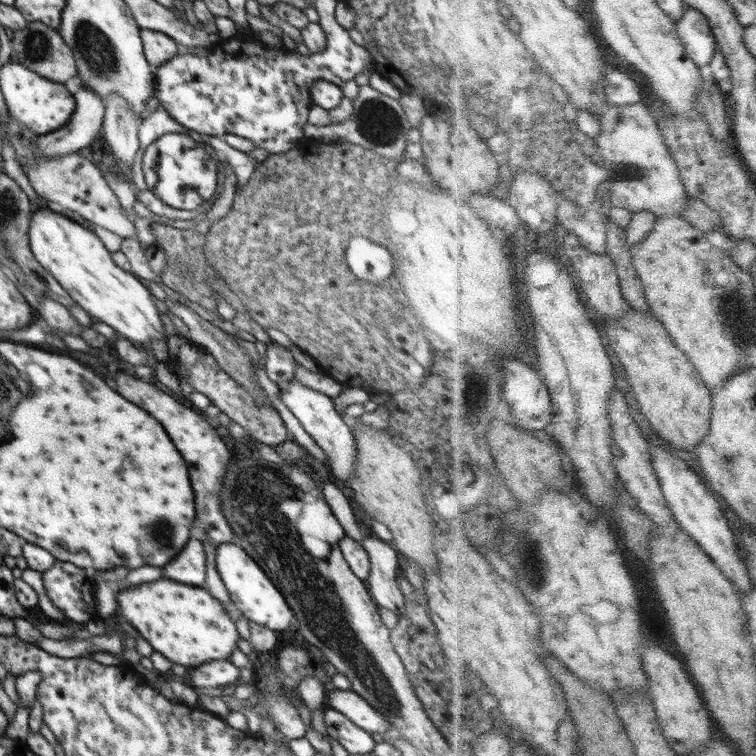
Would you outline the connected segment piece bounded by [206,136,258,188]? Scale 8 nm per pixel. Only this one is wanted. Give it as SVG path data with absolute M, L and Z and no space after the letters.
M211 136L206 146L231 164L238 179L238 187L244 187L244 184L247 184L248 180L250 180L255 165L258 163L256 159L229 146L225 140L220 139L218 136Z

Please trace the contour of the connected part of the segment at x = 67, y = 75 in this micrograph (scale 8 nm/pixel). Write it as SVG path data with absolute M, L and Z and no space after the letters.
M40 21L27 22L27 25L19 31L11 33L11 42L16 53L16 62L31 69L36 74L53 81L64 84L78 74L76 58L72 49L65 42L57 29L50 28Z

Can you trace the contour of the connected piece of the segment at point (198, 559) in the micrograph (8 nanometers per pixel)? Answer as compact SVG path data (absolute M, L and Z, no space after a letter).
M190 540L186 548L172 560L168 566L164 566L164 576L182 584L200 586L206 580L206 556L202 542Z

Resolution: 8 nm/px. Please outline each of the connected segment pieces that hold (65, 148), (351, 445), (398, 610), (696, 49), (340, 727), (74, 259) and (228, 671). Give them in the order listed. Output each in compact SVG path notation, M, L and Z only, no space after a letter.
M82 84L72 98L77 102L72 119L63 128L35 138L37 156L64 156L78 152L91 145L102 129L105 101Z
M292 378L290 384L282 393L281 400L290 409L290 412L298 418L304 430L314 439L314 442L326 453L331 477L344 482L348 486L348 482L353 478L353 472L355 471L357 444L352 428L345 421L345 417L334 409L332 398L309 389Z
M364 536L364 541L361 542L370 562L367 590L379 608L391 610L400 618L406 613L407 604L396 583L396 570L399 566L397 551L376 537Z
M688 5L678 28L691 58L703 69L709 69L720 49L711 21L699 8Z
M324 707L324 724L328 734L333 736L350 755L368 754L374 750L376 742L372 739L372 735L357 727L341 712Z
M40 201L36 206L32 206L30 213L30 226L28 229L28 238L29 238L29 247L32 251L32 254L36 257L36 260L61 284L61 287L64 290L68 291L68 294L80 305L86 312L88 312L96 321L102 321L111 326L118 337L128 339L132 343L136 342L136 344L140 344L140 346L144 346L146 342L150 344L152 339L164 339L166 337L164 335L164 329L162 329L162 321L160 321L160 316L158 313L158 309L156 309L156 305L152 301L152 294L144 285L144 281L140 280L132 272L126 272L122 268L118 267L114 261L112 261L112 257L110 257L111 252L104 247L104 244L98 236L93 233L90 229L85 228L83 225L80 225L76 221L73 221L70 217L67 217L63 213L54 212L49 209L47 206Z
M222 660L222 662L208 662L198 666L189 674L191 687L214 688L224 687L232 684L240 677L240 669L236 668L232 661Z

